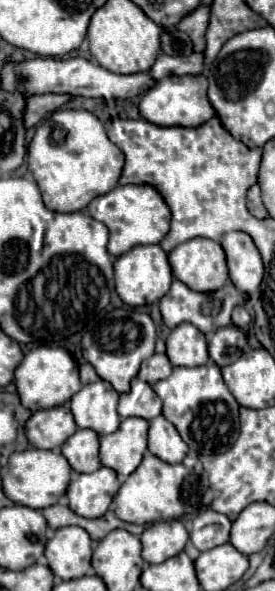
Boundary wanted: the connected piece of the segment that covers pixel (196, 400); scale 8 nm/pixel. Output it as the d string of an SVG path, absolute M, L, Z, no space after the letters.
M213 362L197 368L173 368L169 378L153 384L153 390L163 402L163 416L177 428L183 442L195 454L219 454L235 444L239 436L239 404Z

